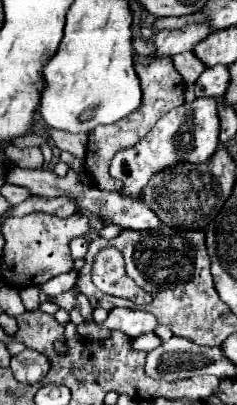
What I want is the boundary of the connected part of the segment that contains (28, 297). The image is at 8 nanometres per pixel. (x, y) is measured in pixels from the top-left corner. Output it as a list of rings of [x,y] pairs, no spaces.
[[[30,285],[30,287],[25,288],[24,291],[19,293],[20,299],[22,299],[24,305],[40,305],[40,301],[38,301],[39,292],[39,286]]]

